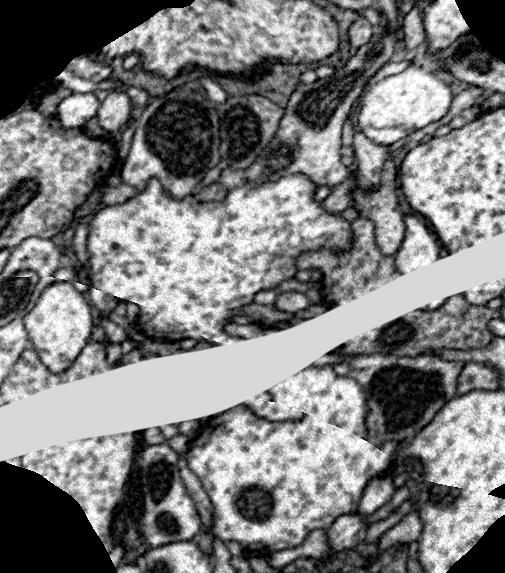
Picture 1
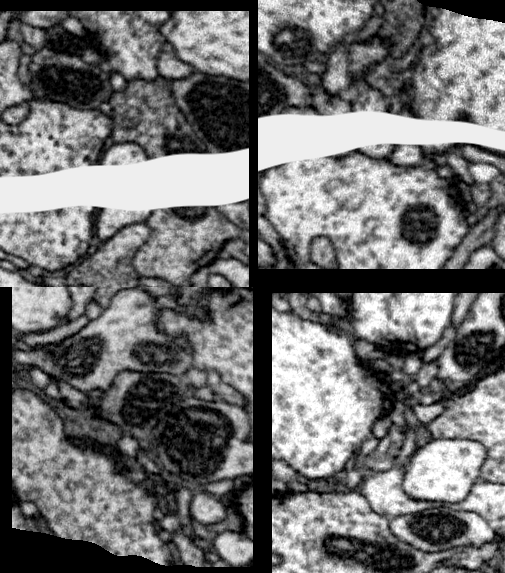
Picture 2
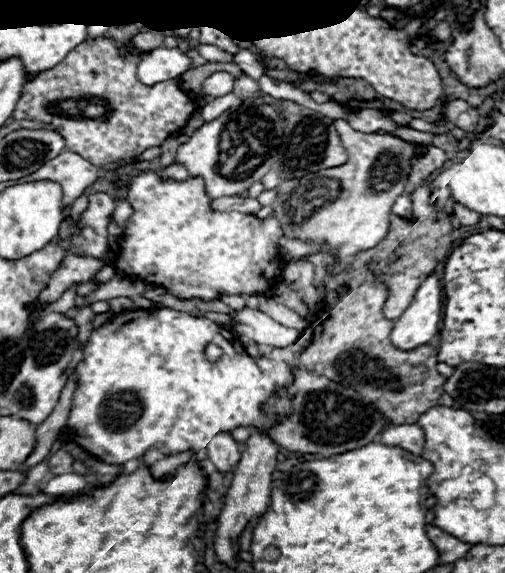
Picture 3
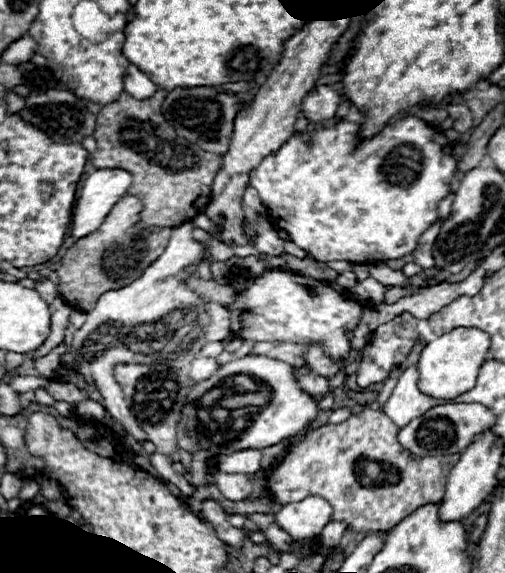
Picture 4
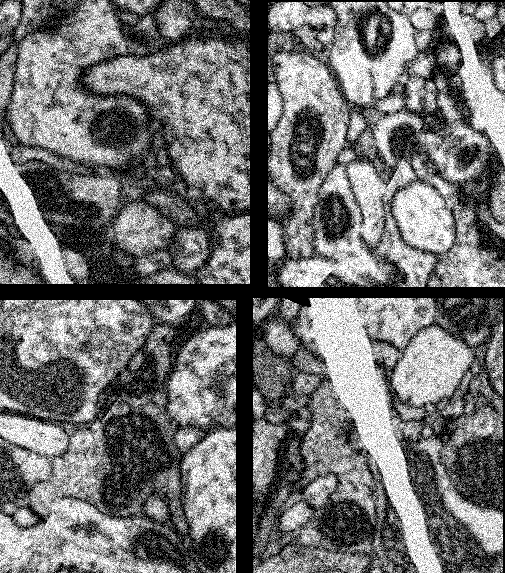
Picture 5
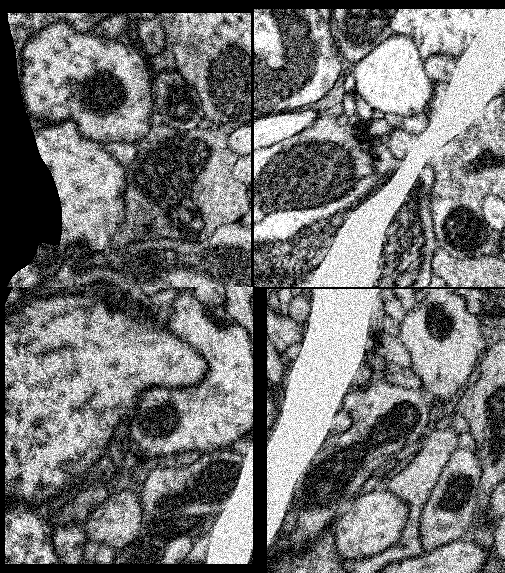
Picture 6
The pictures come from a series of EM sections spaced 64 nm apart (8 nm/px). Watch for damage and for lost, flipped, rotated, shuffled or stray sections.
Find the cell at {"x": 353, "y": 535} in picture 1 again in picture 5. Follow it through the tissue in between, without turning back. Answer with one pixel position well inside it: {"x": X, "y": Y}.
{"x": 176, "y": 16}

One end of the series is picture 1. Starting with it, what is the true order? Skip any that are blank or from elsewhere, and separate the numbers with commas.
1, 2, 3, 4, 5, 6

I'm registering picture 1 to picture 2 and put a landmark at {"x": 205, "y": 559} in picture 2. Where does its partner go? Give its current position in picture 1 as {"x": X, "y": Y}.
{"x": 81, "y": 84}

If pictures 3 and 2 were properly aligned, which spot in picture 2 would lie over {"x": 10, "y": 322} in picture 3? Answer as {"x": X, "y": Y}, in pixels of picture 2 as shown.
{"x": 504, "y": 389}

